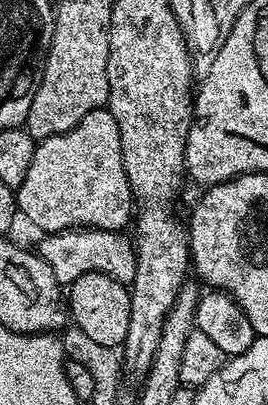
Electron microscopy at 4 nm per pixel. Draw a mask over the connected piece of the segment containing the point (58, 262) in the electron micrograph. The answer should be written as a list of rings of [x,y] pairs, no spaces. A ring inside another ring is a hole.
[[[98,227],[55,231],[44,236],[39,246],[42,259],[51,265],[57,282],[62,285],[74,283],[83,273],[103,273],[115,281],[126,285],[132,284],[137,268],[135,243],[121,231],[104,231]]]

